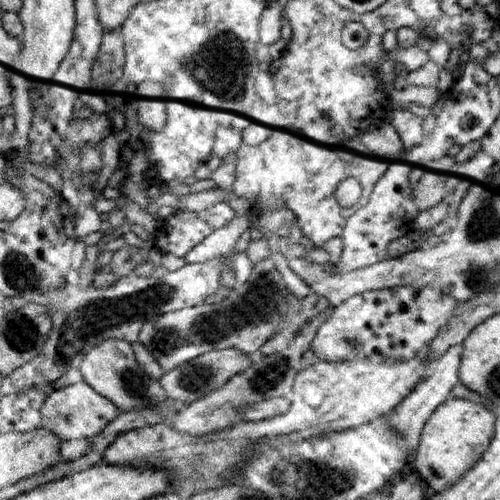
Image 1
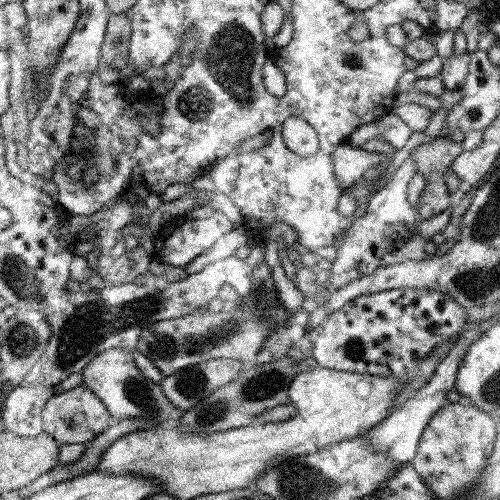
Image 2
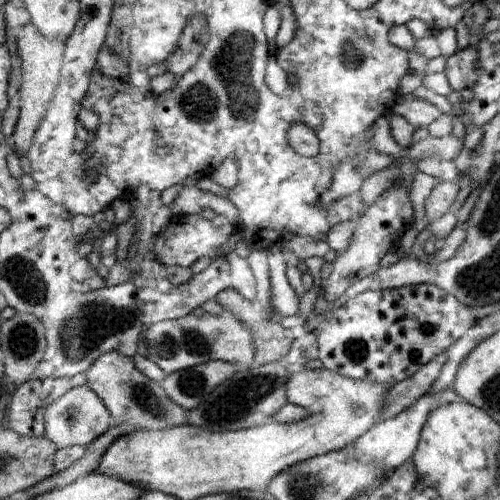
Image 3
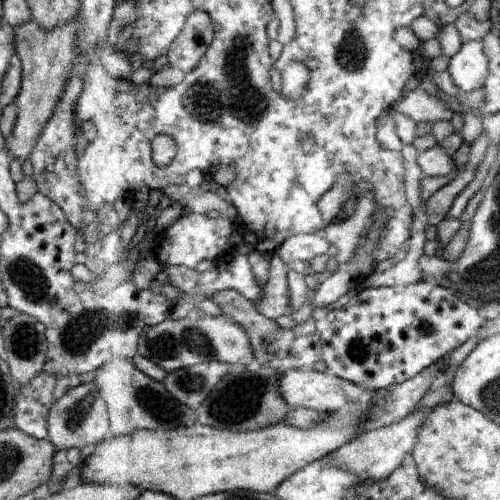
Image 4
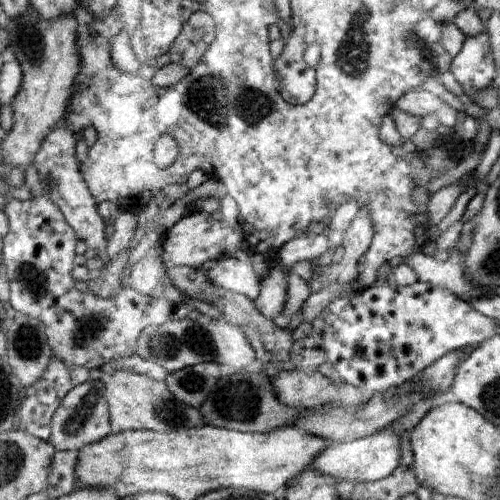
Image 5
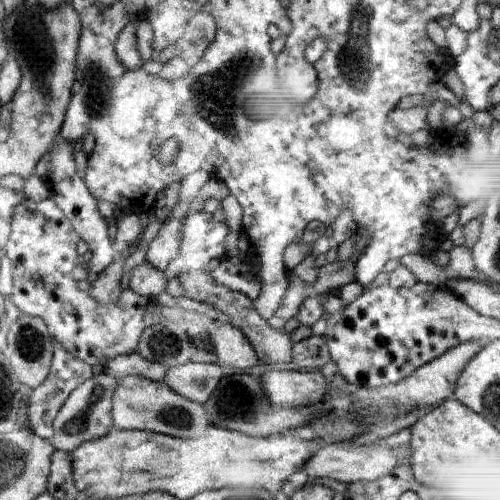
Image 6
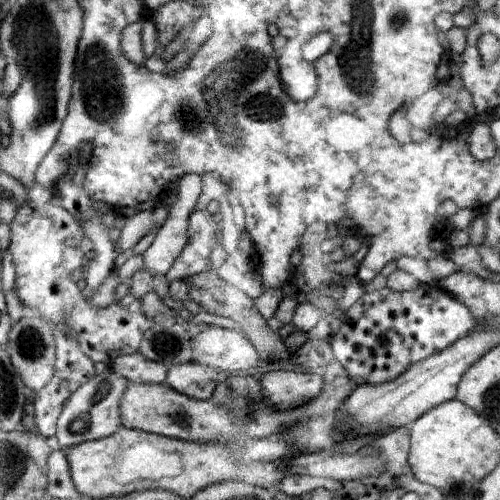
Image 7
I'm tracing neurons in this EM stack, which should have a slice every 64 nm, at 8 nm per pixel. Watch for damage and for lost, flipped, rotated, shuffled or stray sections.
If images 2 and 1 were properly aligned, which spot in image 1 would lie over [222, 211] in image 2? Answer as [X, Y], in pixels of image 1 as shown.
[224, 203]

